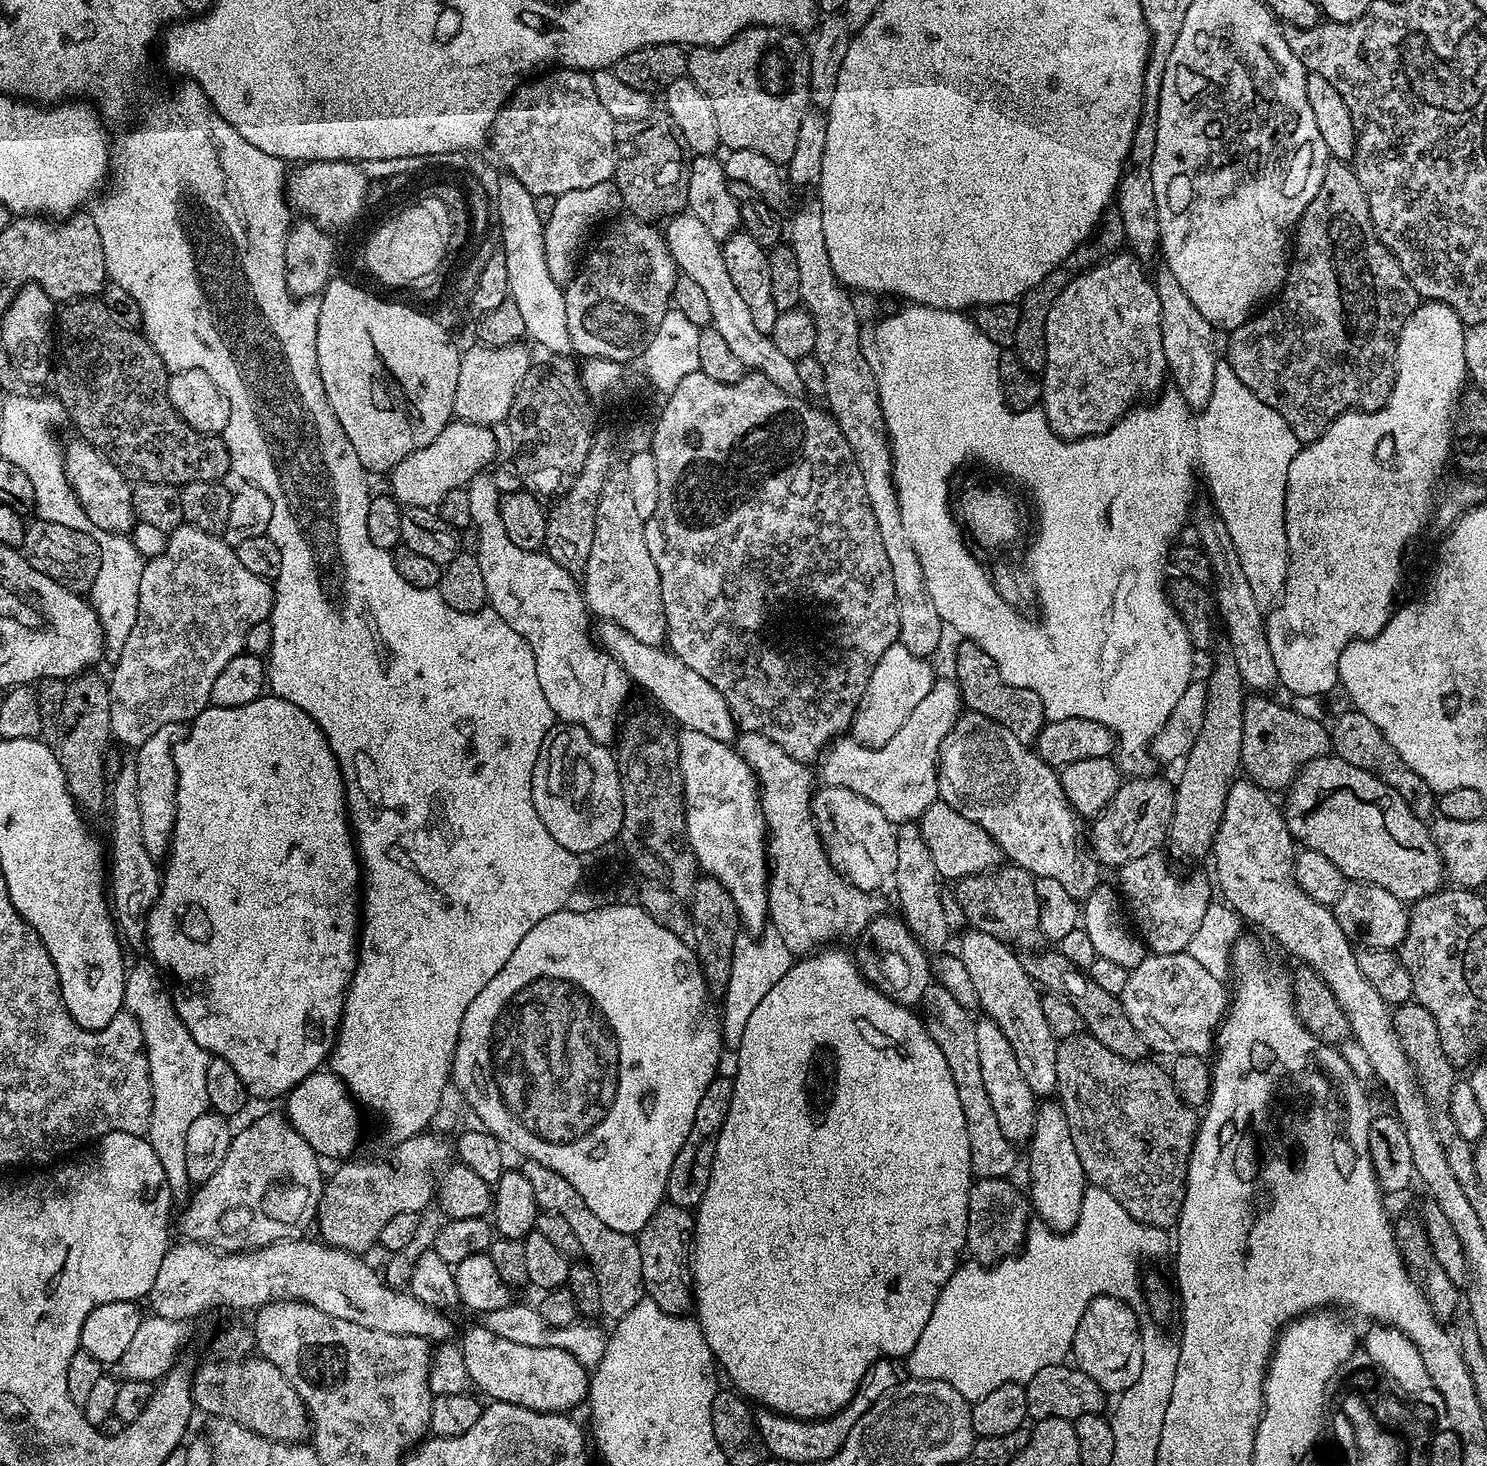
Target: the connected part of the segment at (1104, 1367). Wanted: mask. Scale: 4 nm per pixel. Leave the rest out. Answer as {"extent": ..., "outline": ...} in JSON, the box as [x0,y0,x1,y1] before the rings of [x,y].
{"extent":[1070,1296,1142,1394],"outline":[[[1093,1296],[1090,1306],[1086,1306],[1086,1314],[1076,1323],[1076,1333],[1070,1341],[1070,1352],[1076,1355],[1074,1359],[1075,1367],[1081,1368],[1105,1394],[1119,1394],[1125,1388],[1134,1386],[1142,1374],[1142,1323],[1138,1317],[1132,1313],[1133,1305],[1131,1303],[1116,1300],[1113,1296]]]}

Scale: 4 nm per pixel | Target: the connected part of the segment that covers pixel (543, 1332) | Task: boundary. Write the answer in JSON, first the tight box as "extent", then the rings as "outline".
{"extent":[482,1302,608,1370],"outline":[[[509,1302],[506,1306],[502,1306],[502,1310],[487,1313],[483,1317],[482,1324],[494,1334],[498,1334],[500,1338],[518,1342],[521,1346],[542,1346],[566,1350],[566,1354],[574,1354],[574,1358],[578,1358],[578,1362],[582,1362],[582,1366],[589,1370],[595,1369],[596,1364],[602,1362],[602,1356],[608,1346],[608,1336],[596,1325],[596,1322],[550,1326],[546,1318],[542,1318],[539,1307],[532,1305],[531,1308],[528,1304]]]}

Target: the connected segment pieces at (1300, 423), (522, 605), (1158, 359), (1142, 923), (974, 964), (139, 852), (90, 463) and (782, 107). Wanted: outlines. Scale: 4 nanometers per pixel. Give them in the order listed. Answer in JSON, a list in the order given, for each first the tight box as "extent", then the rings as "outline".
[{"extent":[1226,162,1422,445],"outline":[[[1332,162],[1329,163],[1322,186],[1318,186],[1318,194],[1314,194],[1314,202],[1306,206],[1302,214],[1300,223],[1294,229],[1294,251],[1290,256],[1290,267],[1288,275],[1284,281],[1282,291],[1275,297],[1273,308],[1265,307],[1265,312],[1257,311],[1255,315],[1244,321],[1244,323],[1231,329],[1228,340],[1228,356],[1226,363],[1238,374],[1238,378],[1256,397],[1266,406],[1278,410],[1282,418],[1294,430],[1301,445],[1316,440],[1327,430],[1327,428],[1336,421],[1344,412],[1359,410],[1362,412],[1376,412],[1383,404],[1388,402],[1392,387],[1396,381],[1396,341],[1400,335],[1400,329],[1408,320],[1415,308],[1420,307],[1422,298],[1410,286],[1410,278],[1402,270],[1400,263],[1394,258],[1394,254],[1388,250],[1383,242],[1378,238],[1374,230],[1374,222],[1370,218],[1370,206],[1366,202],[1366,194],[1362,190],[1362,182],[1358,182],[1355,171],[1347,163]]]},{"extent":[466,474,634,746],"outline":[[[488,474],[475,476],[466,487],[468,490],[468,497],[470,498],[472,528],[474,529],[474,533],[476,532],[476,548],[474,547],[474,555],[478,558],[478,566],[482,566],[482,579],[486,581],[488,604],[493,612],[497,612],[497,614],[500,615],[502,622],[506,622],[506,626],[510,626],[510,630],[515,630],[517,634],[522,634],[522,638],[526,638],[530,650],[534,650],[534,662],[538,666],[538,683],[542,685],[542,694],[546,694],[546,702],[550,702],[550,710],[556,716],[557,721],[565,724],[577,724],[578,726],[582,726],[582,730],[586,730],[586,734],[590,734],[590,738],[594,738],[594,742],[605,746],[611,745],[618,736],[618,725],[622,720],[620,711],[623,710],[624,703],[628,700],[628,691],[631,689],[633,690],[634,684],[632,680],[629,679],[626,670],[616,660],[615,656],[610,655],[608,652],[598,647],[597,641],[590,631],[590,624],[588,628],[588,620],[590,621],[588,603],[584,601],[584,594],[577,577],[573,575],[573,573],[564,570],[562,566],[558,566],[558,562],[554,562],[554,558],[550,558],[547,554],[527,552],[526,550],[522,550],[522,546],[514,546],[514,542],[510,542],[510,534],[506,534],[506,526],[502,526],[502,514],[500,513],[502,488],[499,488],[499,486],[488,477]]]},{"extent":[1042,254,1169,440],"outline":[[[1113,254],[1079,276],[1071,277],[1050,306],[1044,327],[1046,366],[1042,373],[1042,411],[1052,431],[1064,440],[1102,434],[1139,401],[1136,399],[1140,392],[1151,397],[1165,387],[1164,376],[1166,380],[1169,370],[1162,350],[1158,290],[1144,268],[1131,254]]]},{"extent":[1119,851,1213,955],"outline":[[[1163,851],[1150,852],[1142,858],[1119,865],[1119,891],[1126,901],[1127,911],[1142,937],[1147,951],[1158,955],[1183,952],[1205,917],[1208,905],[1213,903],[1213,885],[1202,873],[1196,872],[1185,880],[1175,876],[1168,865],[1169,857]]]},{"extent":[958,930,1058,1098],"outline":[[[975,930],[965,931],[961,936],[964,937],[960,940],[958,955],[962,966],[966,966],[966,974],[970,974],[977,1005],[981,1009],[984,1007],[985,1017],[1002,1026],[1002,1034],[1006,1034],[1018,1058],[1022,1078],[1026,1078],[1033,1094],[1037,1098],[1051,1097],[1056,1092],[1058,1082],[1058,1039],[1051,1032],[1042,1012],[1041,989],[1034,977],[1026,974],[1023,959],[1019,955],[1016,957],[1017,953],[1009,945],[990,934]]]},{"extent":[106,755,162,945],"outline":[[[135,755],[128,757],[120,764],[116,772],[116,781],[110,784],[110,812],[112,808],[112,852],[110,848],[110,867],[106,872],[106,884],[110,889],[110,907],[119,935],[132,944],[143,945],[148,935],[148,915],[156,899],[160,897],[162,872],[157,861],[150,858],[142,838],[142,813],[138,806],[138,770]]]},{"extent":[64,438,137,534],"outline":[[[82,438],[75,439],[65,445],[64,466],[68,482],[73,487],[84,512],[98,528],[118,534],[131,533],[137,522],[131,481],[92,444]]]},{"extent":[688,26,810,165],"outline":[[[757,26],[744,31],[717,48],[692,48],[688,52],[688,76],[710,98],[714,118],[718,118],[718,138],[725,149],[758,150],[776,164],[787,165],[798,142],[802,118],[810,110],[810,58],[797,33],[782,28]]]}]

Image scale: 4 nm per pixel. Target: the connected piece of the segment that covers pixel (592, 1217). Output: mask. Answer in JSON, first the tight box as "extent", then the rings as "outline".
{"extent":[518,1160,645,1322],"outline":[[[524,1160],[518,1170],[525,1178],[529,1179],[530,1186],[534,1190],[536,1205],[541,1212],[553,1212],[558,1218],[566,1218],[566,1223],[574,1229],[574,1235],[578,1237],[581,1253],[586,1257],[596,1272],[596,1281],[600,1287],[600,1311],[612,1322],[621,1320],[634,1306],[638,1306],[640,1300],[645,1299],[644,1279],[642,1278],[642,1254],[638,1254],[636,1236],[610,1230],[606,1222],[600,1221],[598,1214],[582,1202],[582,1194],[562,1178],[554,1170],[542,1166],[533,1160]]]}

